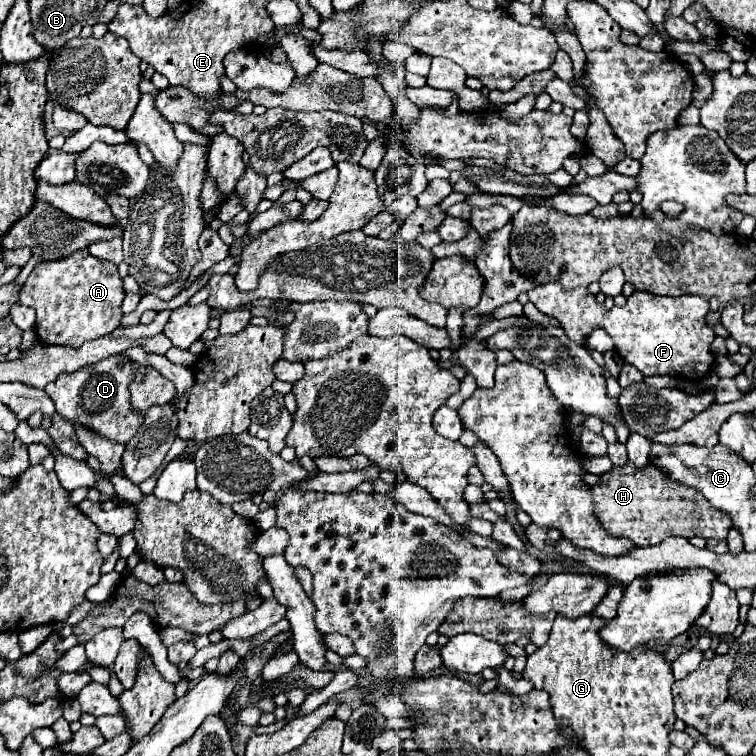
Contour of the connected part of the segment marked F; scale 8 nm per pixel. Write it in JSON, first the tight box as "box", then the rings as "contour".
{"box":[529,282,715,380],"contour":[[[551,282],[529,290],[529,300],[539,312],[559,320],[567,338],[581,346],[587,342],[593,330],[603,328],[615,342],[615,354],[633,364],[643,376],[669,374],[687,380],[701,380],[713,368],[715,356],[711,352],[711,342],[715,340],[715,332],[705,322],[709,312],[709,302],[705,298],[655,296],[635,290],[627,298],[625,306],[613,306],[607,310],[587,288],[567,290],[561,284]]]}

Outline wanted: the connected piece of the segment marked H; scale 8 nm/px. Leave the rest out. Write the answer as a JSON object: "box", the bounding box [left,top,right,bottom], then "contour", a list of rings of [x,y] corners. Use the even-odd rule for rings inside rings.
{"box":[591,460,731,546],"contour":[[[629,460],[623,466],[613,466],[609,472],[601,474],[599,484],[591,486],[591,492],[595,516],[607,534],[625,536],[637,546],[659,544],[667,536],[701,536],[725,540],[731,528],[731,516],[727,512],[713,508],[699,490],[669,480],[669,476],[653,462],[645,464],[643,468]]]}

